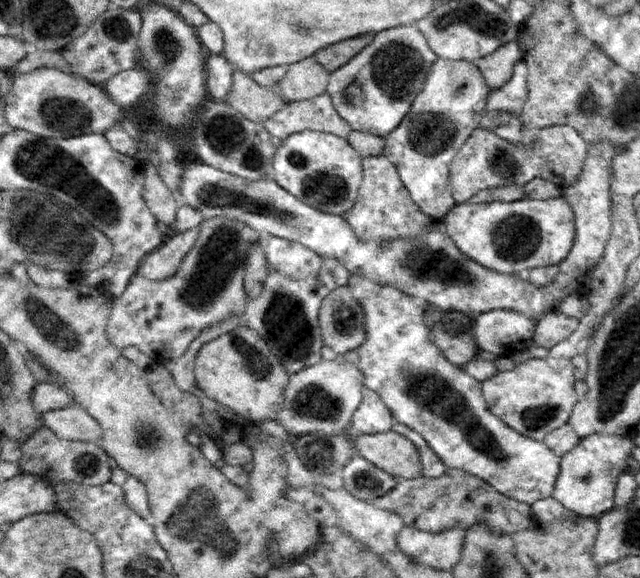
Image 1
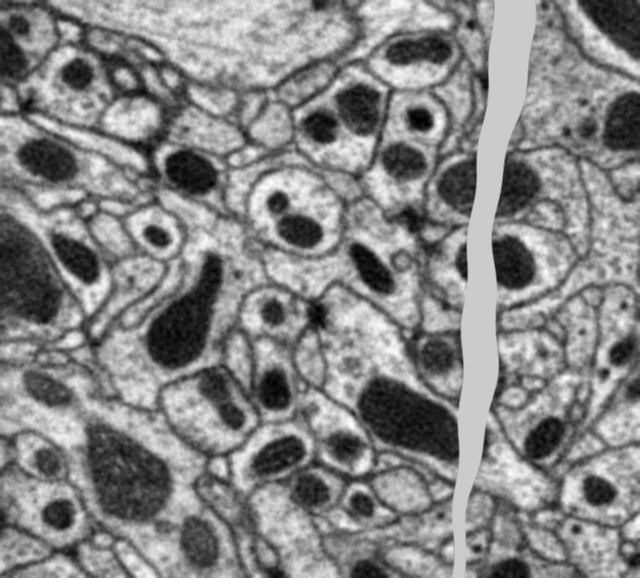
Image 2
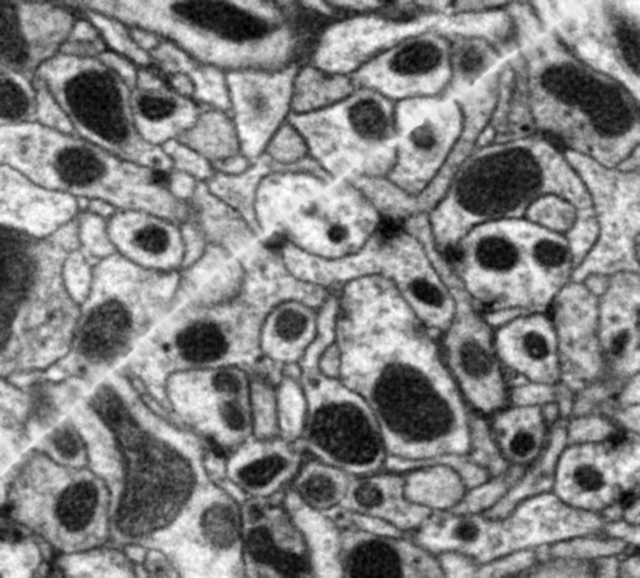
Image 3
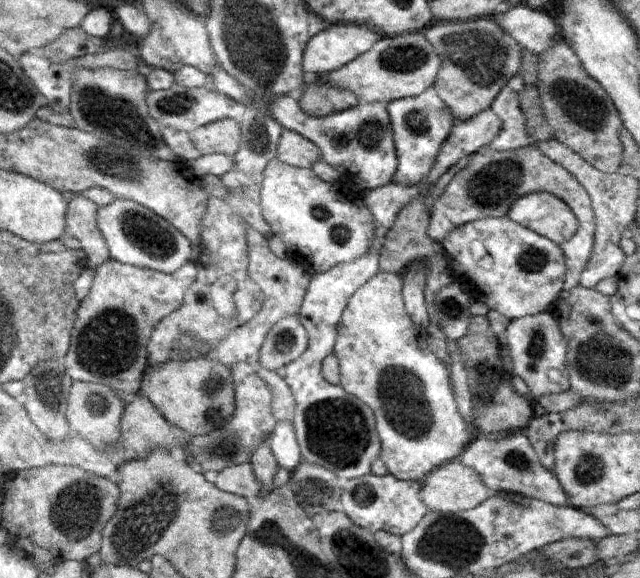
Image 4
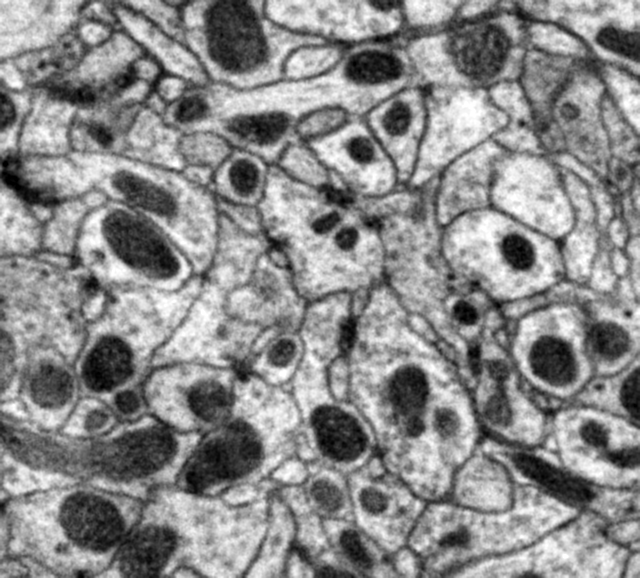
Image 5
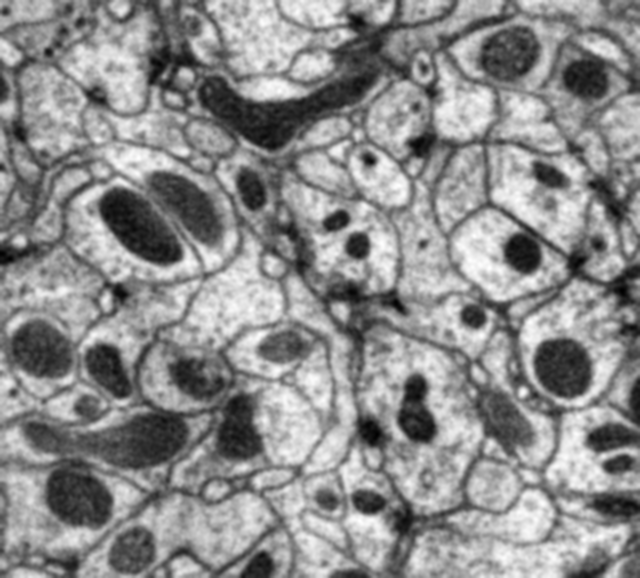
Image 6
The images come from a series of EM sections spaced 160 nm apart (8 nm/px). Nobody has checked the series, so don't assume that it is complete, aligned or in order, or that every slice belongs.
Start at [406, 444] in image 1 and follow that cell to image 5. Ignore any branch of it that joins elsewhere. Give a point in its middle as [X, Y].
[481, 484]

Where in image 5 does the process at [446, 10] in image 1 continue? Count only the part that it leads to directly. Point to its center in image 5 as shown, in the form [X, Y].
[263, 121]

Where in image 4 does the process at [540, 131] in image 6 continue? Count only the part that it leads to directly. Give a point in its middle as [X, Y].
[507, 105]

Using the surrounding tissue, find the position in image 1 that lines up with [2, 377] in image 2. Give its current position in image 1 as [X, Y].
[33, 327]

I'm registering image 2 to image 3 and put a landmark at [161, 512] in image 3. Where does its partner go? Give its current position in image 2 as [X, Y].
[143, 516]

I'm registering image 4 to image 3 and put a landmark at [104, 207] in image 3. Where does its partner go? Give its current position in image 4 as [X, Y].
[109, 203]

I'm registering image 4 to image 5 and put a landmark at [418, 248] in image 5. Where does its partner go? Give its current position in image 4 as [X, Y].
[421, 247]

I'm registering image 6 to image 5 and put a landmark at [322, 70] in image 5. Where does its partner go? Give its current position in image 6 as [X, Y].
[334, 65]

